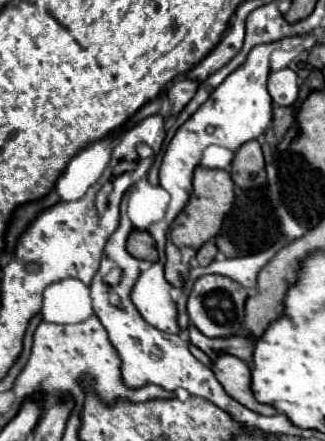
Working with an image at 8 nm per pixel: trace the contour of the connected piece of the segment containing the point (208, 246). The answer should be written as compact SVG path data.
M208 241L208 243L204 243L204 247L200 247L200 251L198 251L196 259L198 259L198 263L200 263L200 265L208 265L208 263L212 263L212 261L214 261L216 253L218 253L218 249L216 249L214 241Z

